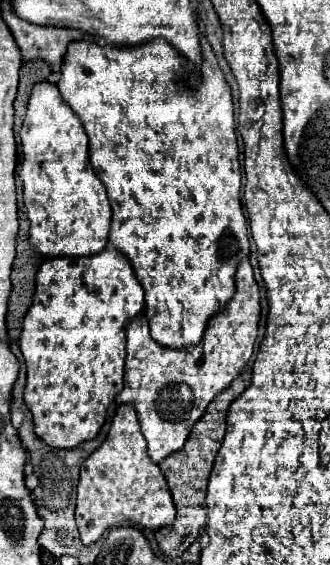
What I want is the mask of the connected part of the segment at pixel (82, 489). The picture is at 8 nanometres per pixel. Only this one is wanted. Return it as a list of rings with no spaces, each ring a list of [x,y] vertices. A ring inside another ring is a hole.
[[[120,405],[106,441],[80,465],[76,523],[84,545],[96,543],[108,527],[134,521],[152,531],[174,521],[176,509],[166,479],[146,453],[146,439],[140,431],[138,415],[132,405]]]

